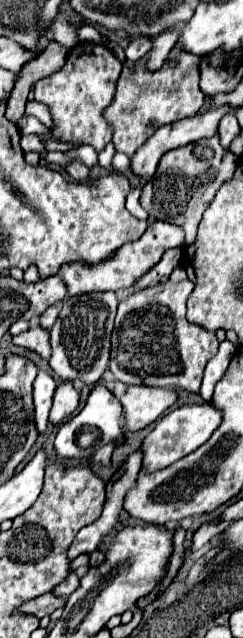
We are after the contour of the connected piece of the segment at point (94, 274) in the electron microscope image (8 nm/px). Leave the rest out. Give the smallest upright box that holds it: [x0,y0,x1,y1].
[59,222,185,296]

